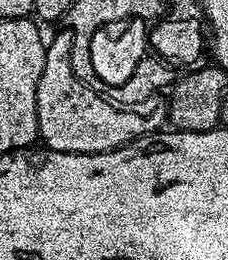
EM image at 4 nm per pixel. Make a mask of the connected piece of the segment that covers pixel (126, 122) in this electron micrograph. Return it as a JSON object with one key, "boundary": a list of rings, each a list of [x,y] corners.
{"boundary":[[[66,28],[46,42],[44,72],[36,88],[38,138],[45,149],[69,154],[103,154],[146,134],[161,131],[167,125],[168,102],[165,97],[146,98],[137,108],[113,106],[108,99],[101,98],[95,87],[87,86],[75,74],[70,59],[71,45],[72,35]]]}

